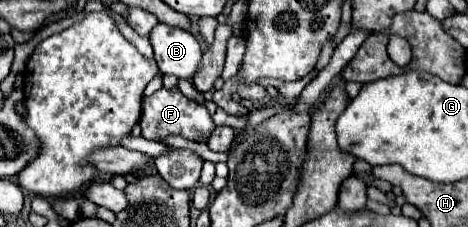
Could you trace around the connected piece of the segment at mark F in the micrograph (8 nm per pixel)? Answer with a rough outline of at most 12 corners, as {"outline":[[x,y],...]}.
{"outline":[[162,87],[144,99],[144,139],[182,135],[204,143],[208,109]]}

